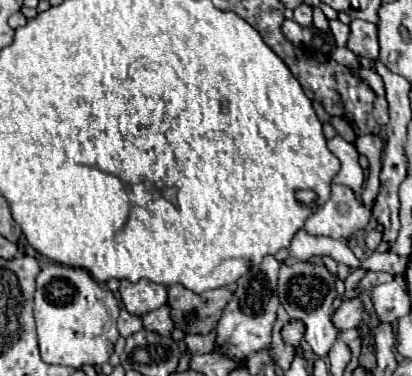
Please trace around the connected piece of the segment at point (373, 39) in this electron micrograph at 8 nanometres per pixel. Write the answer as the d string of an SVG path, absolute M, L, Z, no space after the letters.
M353 19L351 21L351 37L347 47L359 55L359 57L367 57L367 59L377 59L379 55L379 43L377 43L377 27L369 21L361 21L361 19Z

